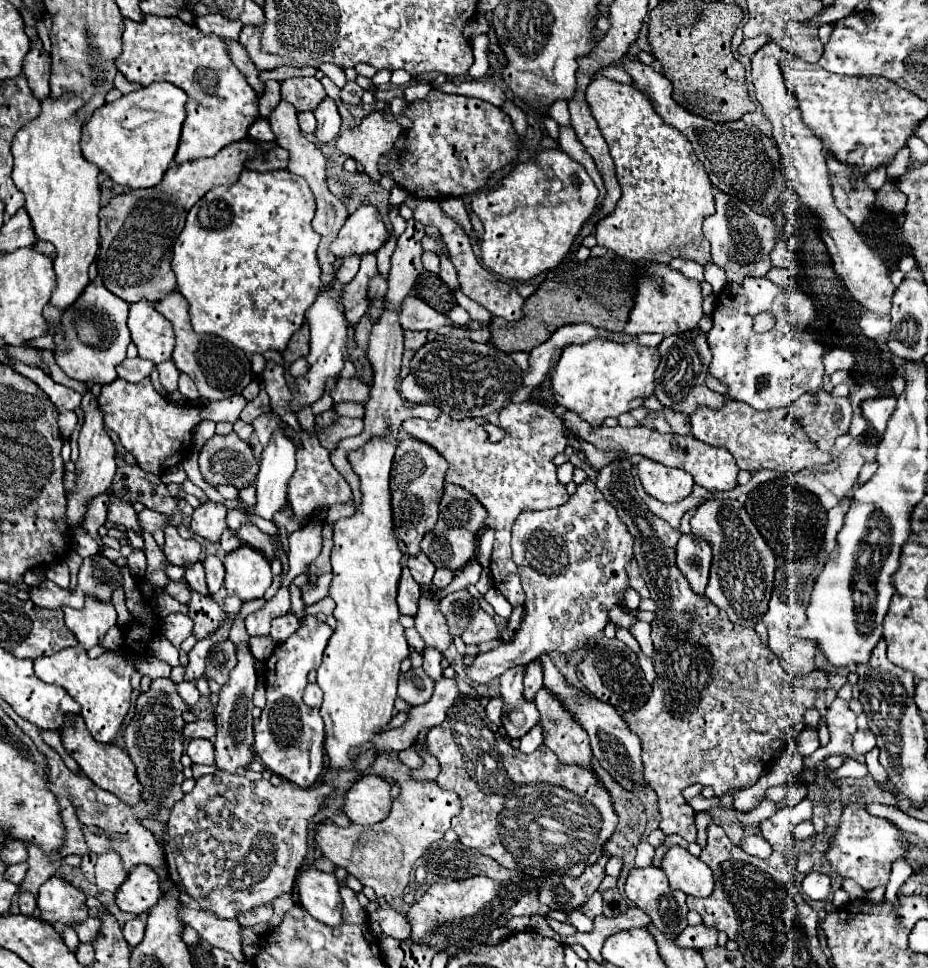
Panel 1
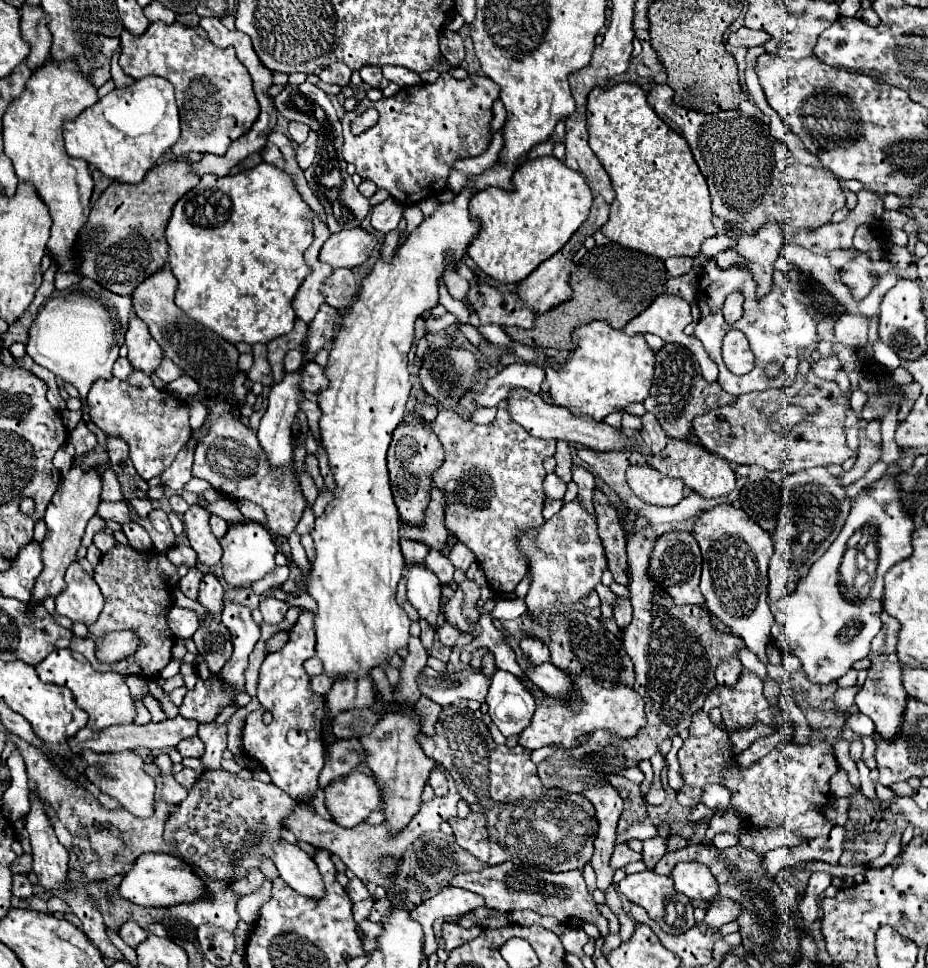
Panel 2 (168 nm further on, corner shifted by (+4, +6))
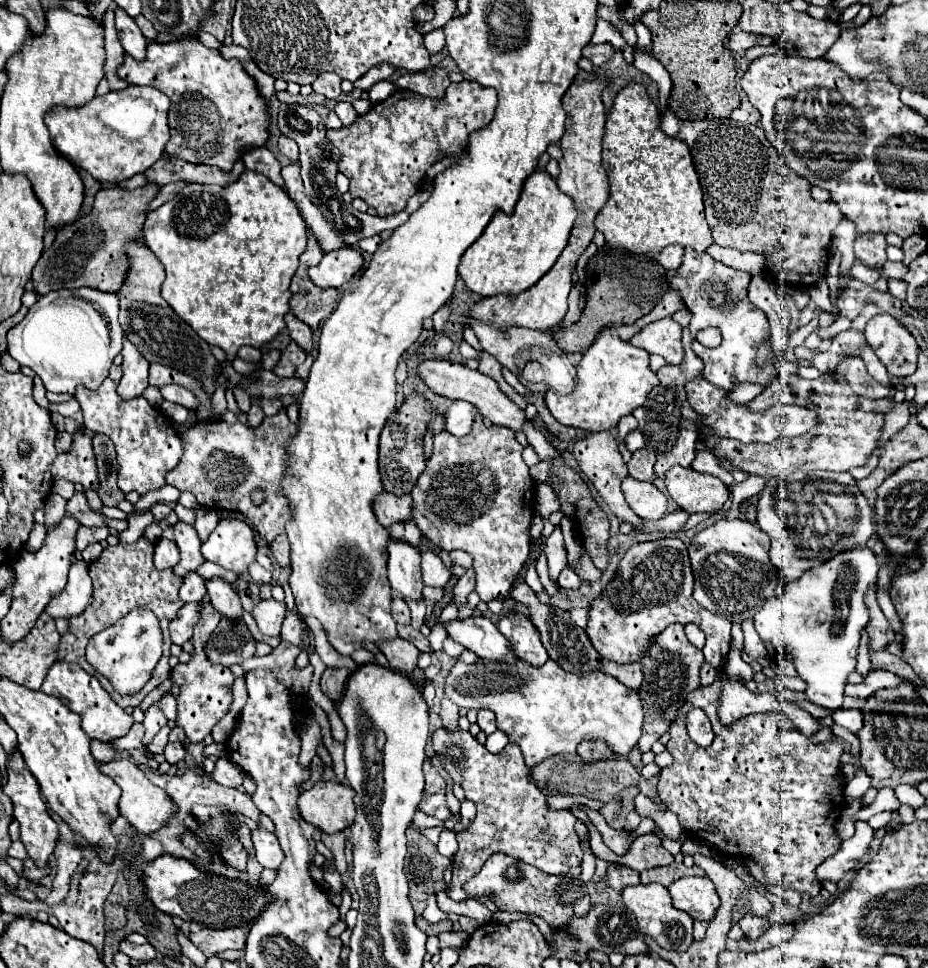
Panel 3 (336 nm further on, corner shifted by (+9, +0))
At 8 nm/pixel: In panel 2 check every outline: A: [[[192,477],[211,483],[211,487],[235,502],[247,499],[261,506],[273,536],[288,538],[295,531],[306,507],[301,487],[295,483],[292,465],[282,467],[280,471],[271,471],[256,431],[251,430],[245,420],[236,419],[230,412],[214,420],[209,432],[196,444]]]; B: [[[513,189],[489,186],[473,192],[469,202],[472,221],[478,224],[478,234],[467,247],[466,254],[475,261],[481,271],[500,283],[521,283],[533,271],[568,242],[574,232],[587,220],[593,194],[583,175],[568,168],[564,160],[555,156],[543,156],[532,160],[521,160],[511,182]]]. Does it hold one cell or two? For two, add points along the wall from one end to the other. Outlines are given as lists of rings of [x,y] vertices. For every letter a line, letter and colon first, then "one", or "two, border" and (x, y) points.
A: one
B: one

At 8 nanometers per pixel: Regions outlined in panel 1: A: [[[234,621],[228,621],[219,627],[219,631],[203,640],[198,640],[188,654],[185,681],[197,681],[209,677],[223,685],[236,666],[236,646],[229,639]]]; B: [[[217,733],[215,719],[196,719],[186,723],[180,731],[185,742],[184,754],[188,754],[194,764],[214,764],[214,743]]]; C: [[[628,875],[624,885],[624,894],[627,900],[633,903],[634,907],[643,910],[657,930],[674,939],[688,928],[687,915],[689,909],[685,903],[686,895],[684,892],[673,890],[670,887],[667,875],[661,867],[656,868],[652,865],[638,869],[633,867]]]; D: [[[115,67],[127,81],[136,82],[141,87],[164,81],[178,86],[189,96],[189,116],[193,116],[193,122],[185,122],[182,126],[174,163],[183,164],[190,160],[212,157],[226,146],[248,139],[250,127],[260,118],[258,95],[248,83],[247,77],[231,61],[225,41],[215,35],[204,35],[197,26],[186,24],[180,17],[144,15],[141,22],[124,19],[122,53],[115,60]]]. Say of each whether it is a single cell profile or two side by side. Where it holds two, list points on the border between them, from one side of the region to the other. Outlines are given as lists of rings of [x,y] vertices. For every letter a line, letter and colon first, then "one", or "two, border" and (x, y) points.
A: two, border (228, 638), (218, 641), (206, 654), (203, 670), (204, 676)
B: two, border (212, 740), (195, 738), (185, 742)
C: one
D: one

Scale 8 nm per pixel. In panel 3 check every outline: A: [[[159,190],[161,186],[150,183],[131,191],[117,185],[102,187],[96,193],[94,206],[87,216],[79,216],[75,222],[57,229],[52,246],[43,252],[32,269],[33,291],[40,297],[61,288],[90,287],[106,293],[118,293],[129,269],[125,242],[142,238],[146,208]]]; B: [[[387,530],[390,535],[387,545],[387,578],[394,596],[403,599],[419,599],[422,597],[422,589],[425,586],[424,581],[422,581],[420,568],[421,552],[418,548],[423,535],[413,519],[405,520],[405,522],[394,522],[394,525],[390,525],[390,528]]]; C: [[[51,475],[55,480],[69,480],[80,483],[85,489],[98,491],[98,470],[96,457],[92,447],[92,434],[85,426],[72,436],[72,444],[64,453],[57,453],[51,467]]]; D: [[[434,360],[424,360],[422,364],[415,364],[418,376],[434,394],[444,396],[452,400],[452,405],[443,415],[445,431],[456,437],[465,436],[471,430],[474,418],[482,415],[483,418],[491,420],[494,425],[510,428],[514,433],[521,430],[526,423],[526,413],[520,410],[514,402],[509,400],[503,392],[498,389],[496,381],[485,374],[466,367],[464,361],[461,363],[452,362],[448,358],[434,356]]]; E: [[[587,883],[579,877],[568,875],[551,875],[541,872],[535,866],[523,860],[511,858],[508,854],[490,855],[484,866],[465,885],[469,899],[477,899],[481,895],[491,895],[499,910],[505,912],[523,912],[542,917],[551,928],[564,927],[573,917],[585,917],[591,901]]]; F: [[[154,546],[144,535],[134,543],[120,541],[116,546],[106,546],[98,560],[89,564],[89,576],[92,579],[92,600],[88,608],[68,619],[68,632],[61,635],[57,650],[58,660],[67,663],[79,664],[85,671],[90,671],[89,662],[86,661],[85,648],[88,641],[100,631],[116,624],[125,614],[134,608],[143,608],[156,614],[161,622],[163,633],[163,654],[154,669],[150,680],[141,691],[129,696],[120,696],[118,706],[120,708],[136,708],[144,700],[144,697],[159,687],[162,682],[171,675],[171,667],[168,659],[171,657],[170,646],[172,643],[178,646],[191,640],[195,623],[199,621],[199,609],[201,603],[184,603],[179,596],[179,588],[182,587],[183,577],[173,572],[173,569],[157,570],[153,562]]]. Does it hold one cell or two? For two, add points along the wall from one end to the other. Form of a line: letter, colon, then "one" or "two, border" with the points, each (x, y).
A: one
B: two, border (390, 536), (407, 541), (417, 547)
C: one
D: two, border (453, 401), (464, 399), (479, 414)
E: one
F: two, border (184, 603), (168, 623), (168, 634), (173, 642)

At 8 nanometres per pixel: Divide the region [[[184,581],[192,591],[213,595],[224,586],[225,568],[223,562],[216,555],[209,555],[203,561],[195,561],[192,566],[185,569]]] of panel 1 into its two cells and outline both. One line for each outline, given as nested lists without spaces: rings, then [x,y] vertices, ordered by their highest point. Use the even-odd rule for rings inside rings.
[[[208,554],[203,558],[202,564],[205,569],[207,590],[210,595],[213,595],[224,586],[225,568],[223,562],[216,555]]]
[[[195,561],[192,566],[188,566],[184,574],[184,581],[187,582],[192,591],[203,594],[203,596],[210,595],[207,590],[205,569],[201,561]]]

